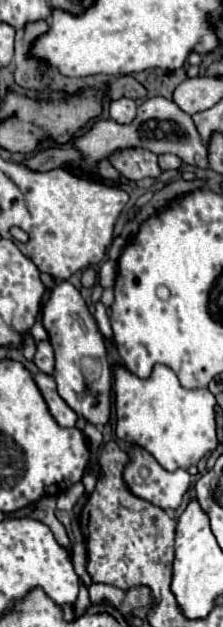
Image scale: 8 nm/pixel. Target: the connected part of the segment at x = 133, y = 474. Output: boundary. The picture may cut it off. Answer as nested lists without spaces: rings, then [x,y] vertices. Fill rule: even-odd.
[[[133,447],[129,457],[131,461],[123,473],[127,487],[137,497],[165,511],[175,511],[189,489],[189,473],[185,469],[177,469],[173,473],[163,469],[153,455],[141,447]]]

